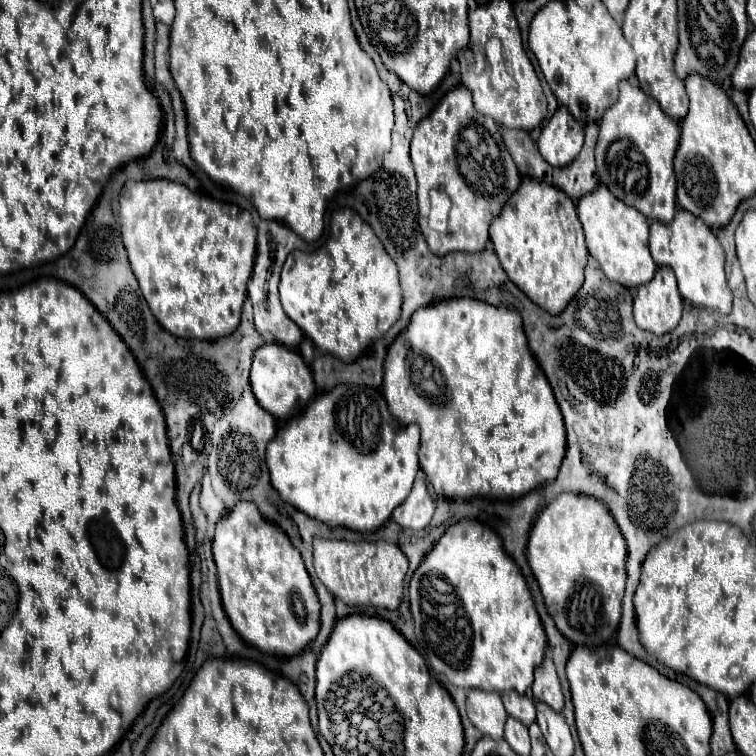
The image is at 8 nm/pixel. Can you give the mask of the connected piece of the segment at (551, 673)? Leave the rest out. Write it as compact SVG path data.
M546 657L542 667L536 669L534 685L532 685L532 697L536 701L546 703L548 707L552 707L558 713L562 711L564 695L562 695L560 681L558 681L558 675L556 675L556 669L554 669L554 663L550 657Z

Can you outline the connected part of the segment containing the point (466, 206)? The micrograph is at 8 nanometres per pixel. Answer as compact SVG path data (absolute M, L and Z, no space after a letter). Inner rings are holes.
M460 85L448 91L438 107L418 123L410 143L410 159L418 181L420 227L430 251L434 255L446 255L450 251L482 251L488 243L490 223L500 215L522 177L502 141L498 125L490 117L476 113L472 93L466 87ZM430 189L444 191L452 201L448 233L444 235L428 227Z

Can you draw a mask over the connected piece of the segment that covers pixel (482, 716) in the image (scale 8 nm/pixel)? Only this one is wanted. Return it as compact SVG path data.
M468 691L466 711L470 723L482 731L484 735L490 735L494 739L504 737L504 723L506 723L506 709L502 705L502 699L498 693L492 691Z

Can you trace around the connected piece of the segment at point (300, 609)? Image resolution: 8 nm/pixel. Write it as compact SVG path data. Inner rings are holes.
M240 501L216 525L212 541L222 607L236 633L264 653L294 657L320 629L320 603L302 557L278 525L268 523L250 501Z

